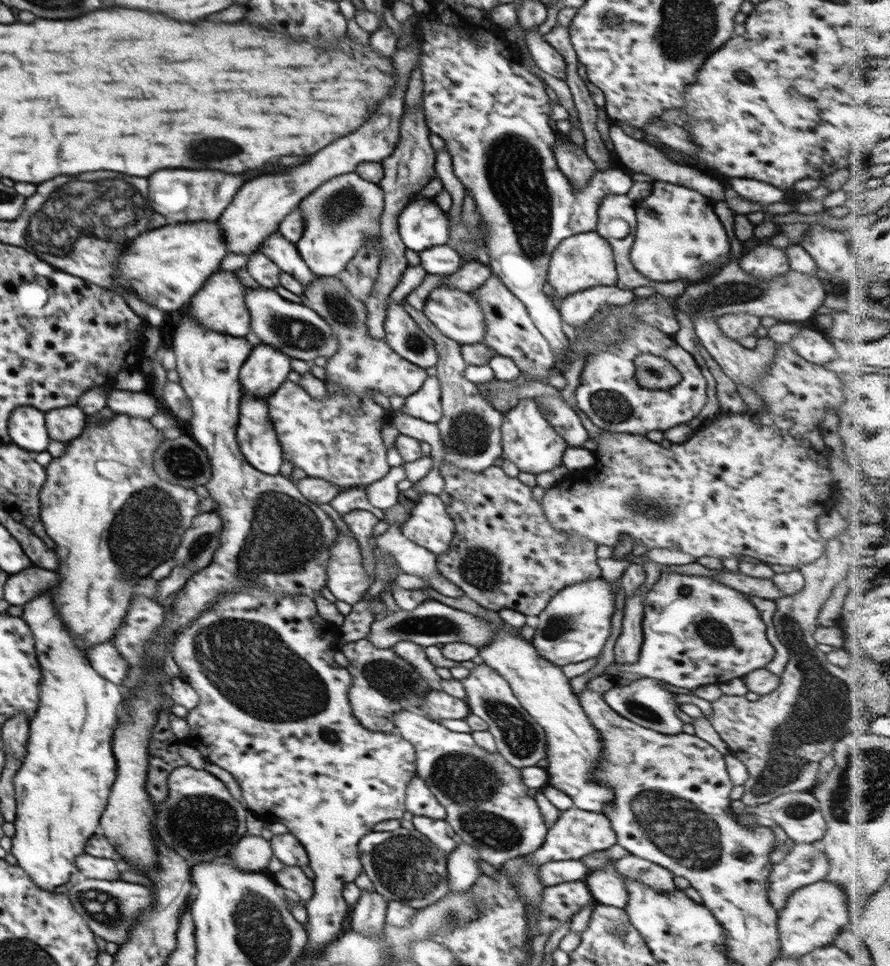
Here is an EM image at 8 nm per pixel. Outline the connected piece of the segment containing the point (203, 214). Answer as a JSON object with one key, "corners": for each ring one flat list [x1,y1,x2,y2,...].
{"corners":[[158,170,150,178,148,188,148,202,154,213,162,216,168,225,180,222,200,222,207,220,214,222,221,217,222,212,232,202,238,188,246,182,244,176,232,176,220,170]]}

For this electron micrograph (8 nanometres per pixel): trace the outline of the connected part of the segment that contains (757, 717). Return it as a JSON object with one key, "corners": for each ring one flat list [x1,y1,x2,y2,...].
{"corners":[[820,556,818,560,814,560,814,562,810,562,810,564,799,567,799,571,804,575,805,578,805,585,802,587,802,590,796,594,787,596,786,598,777,598,775,601,777,609,772,621,776,627,776,633,780,642,782,642,782,644,784,644,784,646,786,646,788,649,789,661,787,662,784,671,780,675,780,684,778,685,778,688,774,690,774,692,761,696,758,701,750,701,746,699,745,696,722,695,717,700,711,702,712,713,711,717,709,718,711,725,716,729,716,732,721,735,721,739,725,740,728,746,730,746,731,756,734,756,736,759,740,760,746,766,747,771,749,772,748,780,746,780,746,782,743,784,745,788,744,794,739,800,741,804,744,804,744,810,746,810,744,813,749,811,750,808,752,808,752,805,756,805,756,803,766,803,773,798,780,796,781,794,794,791,810,791,818,783,816,776,819,772,821,760,824,759,826,755,832,754,834,742,838,742,855,724,859,723,860,721,860,715,846,704,846,690,854,689,856,687,862,689,862,683,860,681,851,681,851,678,845,672,845,669,838,668,838,666,830,664,826,658,826,649,819,649,817,647,818,642,816,642,815,638,813,637,814,632,816,632,816,630,820,627,820,625,817,623,820,609,826,600,828,600,833,588,842,582,847,582,854,579,854,576,850,572,849,568,860,568,860,566,848,566,848,564,844,564,844,562,842,562,840,558,836,558,836,556]]}

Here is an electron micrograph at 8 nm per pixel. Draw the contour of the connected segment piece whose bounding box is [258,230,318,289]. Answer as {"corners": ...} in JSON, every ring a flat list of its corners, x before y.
{"corners":[[274,231,258,248,258,252,265,254,281,272,290,274,307,289,318,278,311,272,308,265,302,260,295,243,287,239,280,231]]}

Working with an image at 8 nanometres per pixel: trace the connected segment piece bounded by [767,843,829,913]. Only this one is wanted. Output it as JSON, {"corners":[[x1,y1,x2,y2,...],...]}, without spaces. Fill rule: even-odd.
{"corners":[[796,843,790,852,779,863,774,863,767,878,767,895,772,906,778,913,784,908,788,897,795,890,822,881,829,871,827,856,822,850,818,850,813,843]]}

